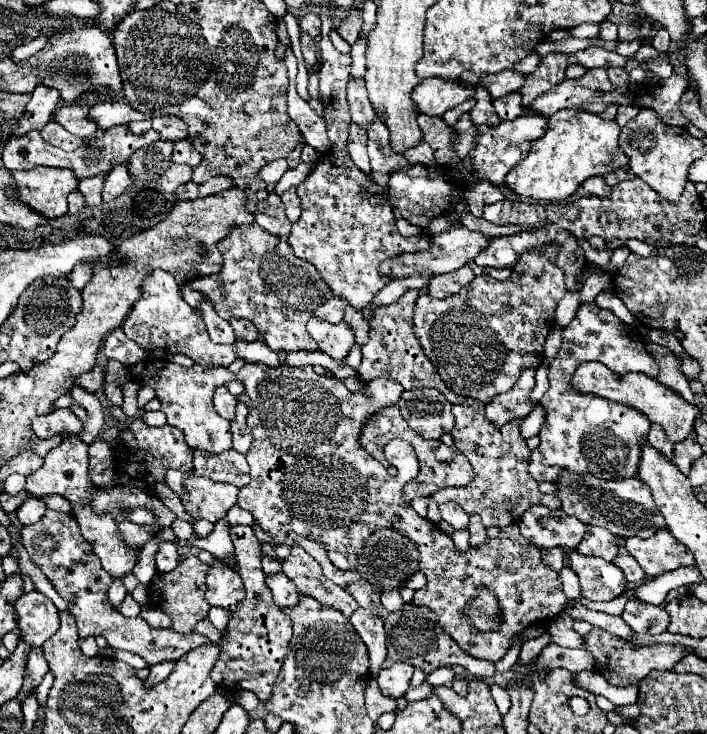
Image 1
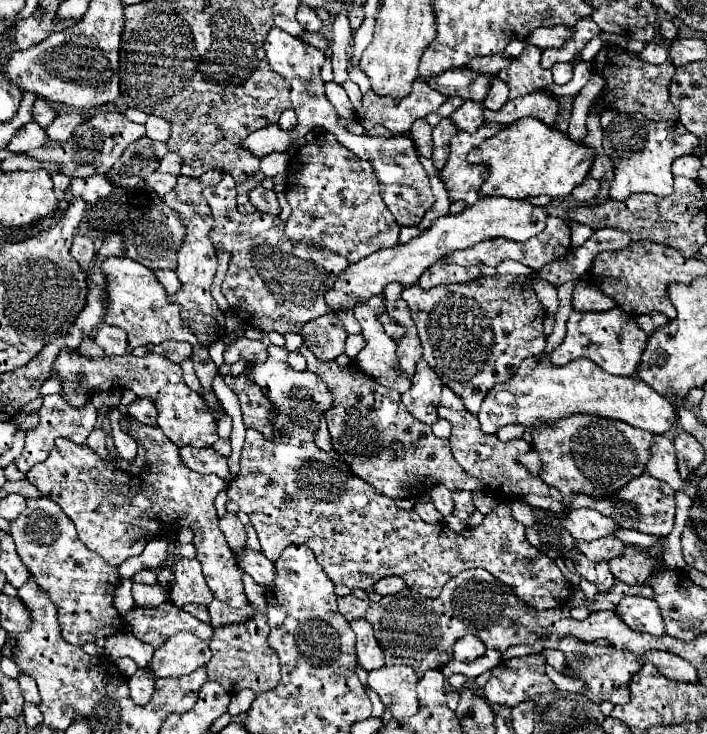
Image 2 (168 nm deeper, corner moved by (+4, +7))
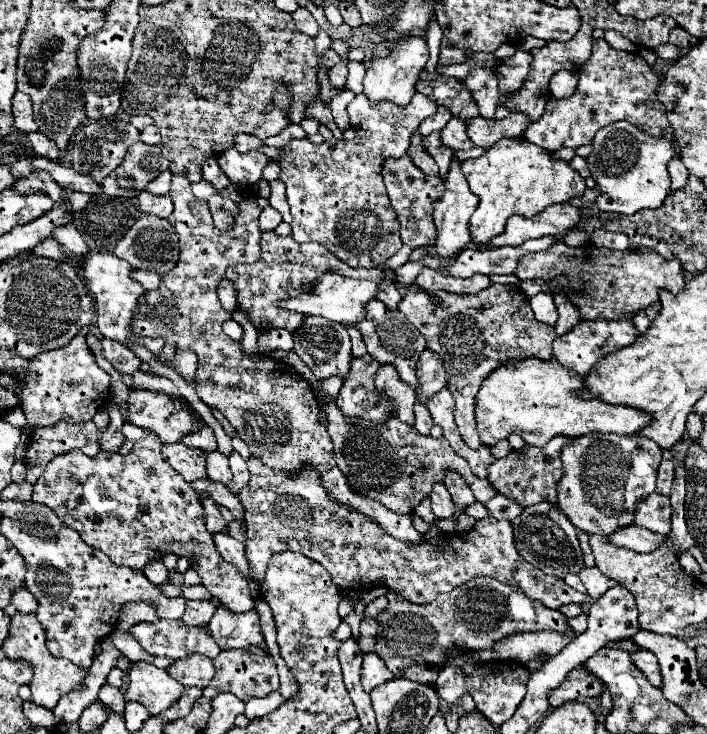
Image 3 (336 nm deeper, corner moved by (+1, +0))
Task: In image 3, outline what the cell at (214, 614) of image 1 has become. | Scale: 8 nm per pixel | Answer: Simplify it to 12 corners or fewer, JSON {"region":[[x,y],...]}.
{"region":[[217,608],[209,632],[221,650],[265,648],[255,610]]}

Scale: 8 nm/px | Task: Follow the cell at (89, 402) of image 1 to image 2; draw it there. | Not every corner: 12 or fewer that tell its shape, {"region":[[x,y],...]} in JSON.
{"region":[[46,395],[40,423],[26,431],[24,451],[14,462],[22,473],[42,463],[56,437],[82,445],[98,411],[66,405]]}

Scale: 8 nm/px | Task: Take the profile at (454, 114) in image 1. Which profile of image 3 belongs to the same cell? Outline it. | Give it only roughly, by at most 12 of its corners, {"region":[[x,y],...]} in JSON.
{"region":[[447,108],[425,118],[419,126],[421,136],[439,132],[451,120]]}

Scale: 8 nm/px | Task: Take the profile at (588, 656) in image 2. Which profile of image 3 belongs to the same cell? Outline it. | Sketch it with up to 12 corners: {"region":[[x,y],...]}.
{"region":[[575,668],[549,694],[549,706],[601,696],[603,682]]}

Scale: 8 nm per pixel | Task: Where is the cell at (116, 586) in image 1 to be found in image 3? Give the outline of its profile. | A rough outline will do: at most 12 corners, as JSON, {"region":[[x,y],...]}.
{"region":[[161,560],[145,566],[145,574],[153,584],[167,580],[169,572]]}

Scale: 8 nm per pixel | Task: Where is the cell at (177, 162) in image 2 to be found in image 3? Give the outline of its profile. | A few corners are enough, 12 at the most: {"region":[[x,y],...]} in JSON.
{"region":[[163,172],[145,186],[155,196],[169,194],[171,172]]}

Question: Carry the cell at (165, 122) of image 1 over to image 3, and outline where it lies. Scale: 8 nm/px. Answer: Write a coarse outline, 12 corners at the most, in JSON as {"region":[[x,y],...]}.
{"region":[[157,126],[143,128],[139,140],[145,144],[159,144]]}

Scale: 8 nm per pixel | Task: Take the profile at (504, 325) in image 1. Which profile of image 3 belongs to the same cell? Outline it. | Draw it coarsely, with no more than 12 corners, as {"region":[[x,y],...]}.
{"region":[[517,286],[411,288],[397,306],[447,370],[479,448],[475,396],[505,360],[549,360],[553,326]]}

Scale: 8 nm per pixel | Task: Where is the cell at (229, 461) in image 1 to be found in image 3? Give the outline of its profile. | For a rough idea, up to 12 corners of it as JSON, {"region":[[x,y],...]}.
{"region":[[165,444],[163,458],[185,482],[207,478],[201,450]]}

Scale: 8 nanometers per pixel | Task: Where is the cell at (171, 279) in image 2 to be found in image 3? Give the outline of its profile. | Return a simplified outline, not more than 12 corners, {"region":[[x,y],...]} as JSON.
{"region":[[133,270],[145,290],[159,288],[159,276],[151,270]]}

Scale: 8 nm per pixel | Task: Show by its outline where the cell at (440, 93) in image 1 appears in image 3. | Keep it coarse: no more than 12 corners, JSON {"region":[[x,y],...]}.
{"region":[[437,104],[347,106],[355,140],[271,148],[293,240],[351,268],[403,246],[381,176]]}

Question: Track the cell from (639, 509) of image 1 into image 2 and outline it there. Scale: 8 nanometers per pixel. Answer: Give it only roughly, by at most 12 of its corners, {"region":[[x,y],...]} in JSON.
{"region":[[648,473],[606,499],[574,493],[624,529],[668,535],[674,489]]}

